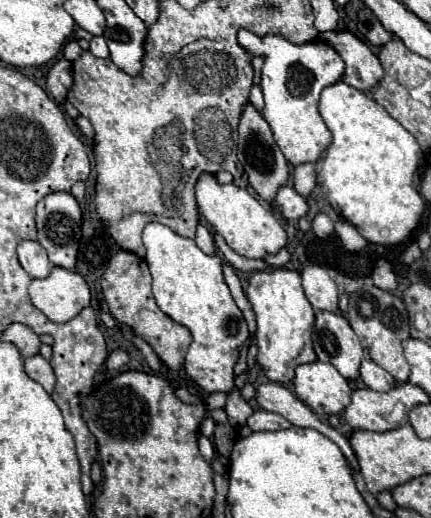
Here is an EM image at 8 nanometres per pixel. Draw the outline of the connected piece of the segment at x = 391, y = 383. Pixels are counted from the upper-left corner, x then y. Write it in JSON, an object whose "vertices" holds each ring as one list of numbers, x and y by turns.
{"vertices":[[363,360,363,364,361,364,361,380,371,390,377,390,377,392,389,392,389,390,393,390,397,386,395,378,387,370,377,366,373,360]]}

